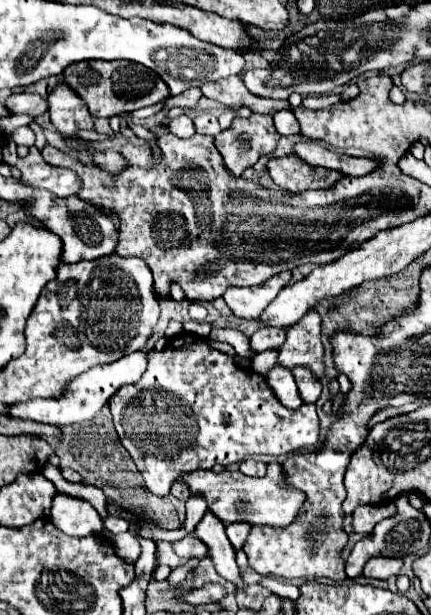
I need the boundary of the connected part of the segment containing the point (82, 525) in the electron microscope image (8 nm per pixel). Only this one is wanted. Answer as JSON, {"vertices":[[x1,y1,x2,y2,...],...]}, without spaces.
{"vertices":[[56,493,50,509,50,521,66,535,86,537,104,529,98,511,84,499,66,493]]}

